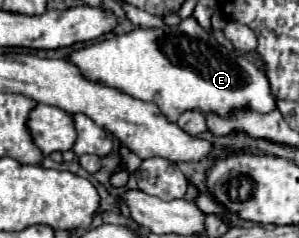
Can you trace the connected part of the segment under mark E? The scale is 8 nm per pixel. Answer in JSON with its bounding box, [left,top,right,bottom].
[68,17,276,121]

